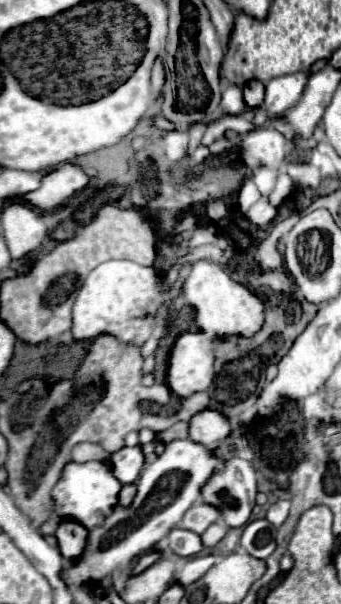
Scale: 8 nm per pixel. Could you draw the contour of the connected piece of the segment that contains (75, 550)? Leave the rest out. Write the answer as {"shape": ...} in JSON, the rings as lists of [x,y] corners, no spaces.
{"shape":[[[60,522],[56,530],[56,540],[62,550],[62,556],[68,560],[78,558],[84,552],[88,530],[78,526],[78,522]]]}

